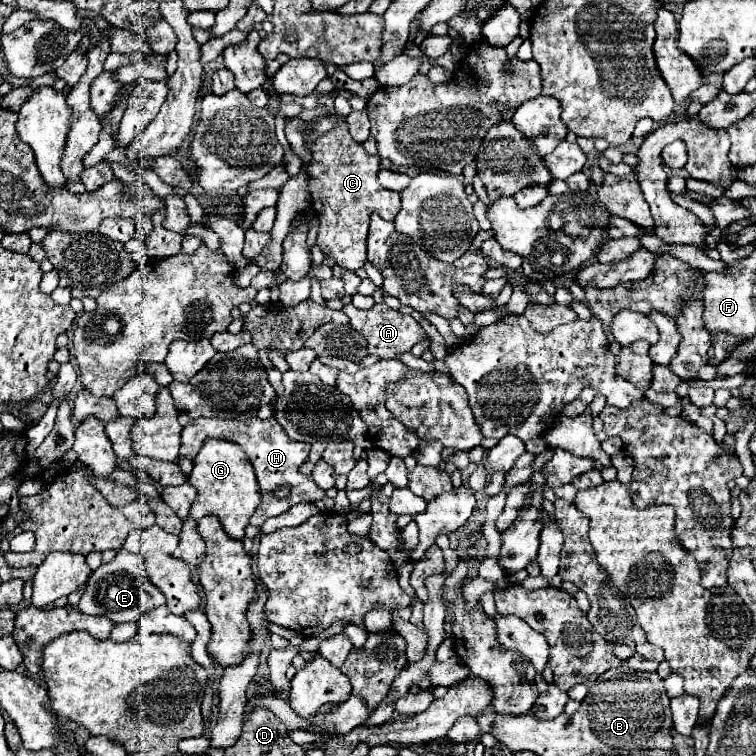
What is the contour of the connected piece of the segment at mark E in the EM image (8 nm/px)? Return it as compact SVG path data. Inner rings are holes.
M120 549L114 561L102 563L96 571L92 571L78 609L86 615L108 617L114 623L128 623L138 621L144 611L164 605L164 601L166 599L162 597L162 593L158 593L158 589L154 589L154 585L148 581L142 559L134 553L126 553L124 549Z

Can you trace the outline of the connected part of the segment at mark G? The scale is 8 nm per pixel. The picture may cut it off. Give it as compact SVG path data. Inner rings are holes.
M208 439L194 459L194 469L192 469L188 481L198 491L190 517L194 521L200 521L206 515L214 515L220 519L224 531L232 539L242 541L246 537L244 529L248 527L250 517L254 515L254 511L260 505L260 487L258 487L254 469L250 465L250 459L242 451L242 447L234 445L230 441Z

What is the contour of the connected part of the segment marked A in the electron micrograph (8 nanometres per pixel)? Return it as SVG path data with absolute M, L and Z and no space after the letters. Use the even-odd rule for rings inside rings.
M384 303L374 305L368 311L356 309L354 305L346 305L344 313L350 317L350 327L354 327L358 333L366 337L368 353L378 355L380 359L394 359L396 355L410 351L420 339L426 337L424 329L418 325L418 321L412 315L400 315L396 309L390 309Z

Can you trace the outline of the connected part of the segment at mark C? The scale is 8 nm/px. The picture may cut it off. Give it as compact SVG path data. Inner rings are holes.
M336 123L328 133L314 139L312 161L308 165L308 185L312 195L312 207L320 217L318 247L324 255L332 257L340 267L358 271L366 263L366 235L370 213L382 215L386 221L394 221L402 201L400 193L382 189L378 185L380 157L370 157L362 143L352 141L346 123Z

